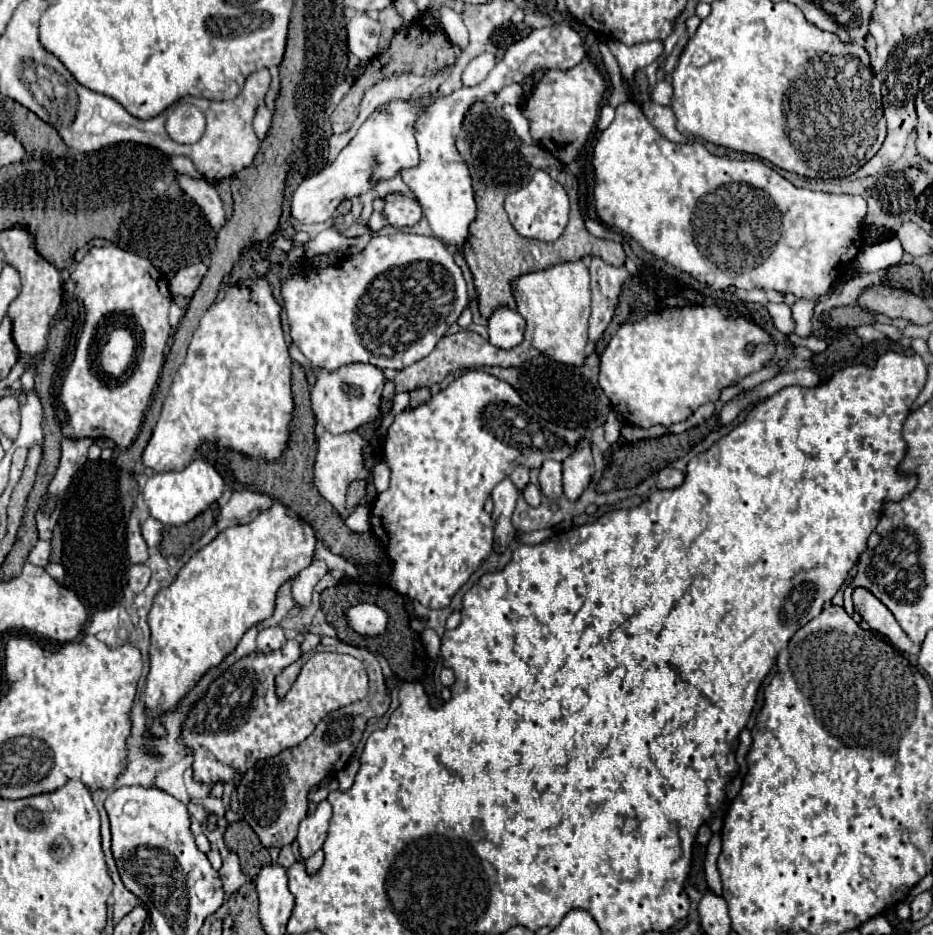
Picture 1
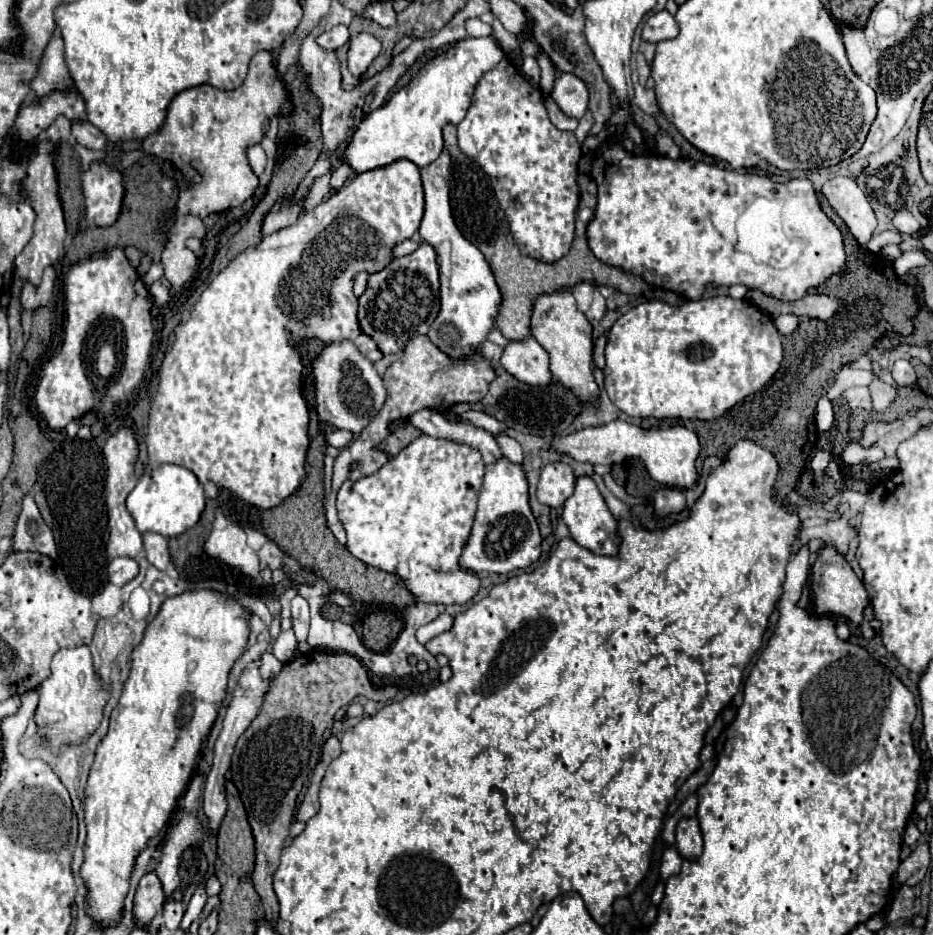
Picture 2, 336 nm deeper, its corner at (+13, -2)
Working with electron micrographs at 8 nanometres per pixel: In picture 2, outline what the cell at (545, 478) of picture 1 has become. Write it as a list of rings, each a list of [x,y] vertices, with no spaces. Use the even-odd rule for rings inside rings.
[[[551,462],[543,468],[537,484],[537,500],[551,508],[561,508],[573,494],[575,474],[565,462]]]

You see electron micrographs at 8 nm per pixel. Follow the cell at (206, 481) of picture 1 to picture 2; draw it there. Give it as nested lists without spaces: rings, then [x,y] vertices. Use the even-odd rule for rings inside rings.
[[[163,464],[155,470],[147,470],[127,496],[127,510],[133,516],[137,530],[141,534],[157,532],[165,538],[179,536],[187,532],[191,526],[195,526],[203,508],[205,508],[205,494],[197,476],[191,470],[177,464]]]

